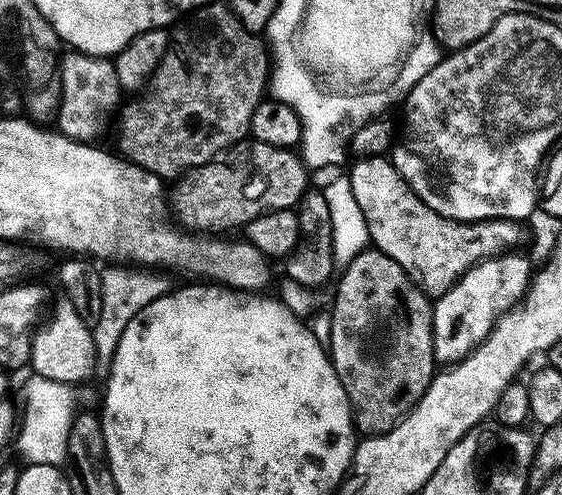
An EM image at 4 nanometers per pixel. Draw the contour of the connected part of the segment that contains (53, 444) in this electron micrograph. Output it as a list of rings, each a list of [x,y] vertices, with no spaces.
[[[31,373],[29,377],[22,386],[22,410],[20,406],[16,442],[18,438],[18,446],[27,463],[61,467],[66,461],[68,432],[76,412],[71,387],[65,382],[48,380],[36,373]]]

